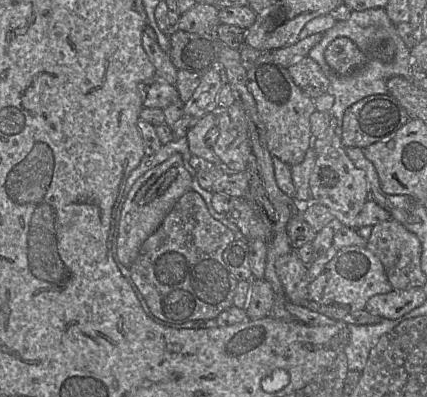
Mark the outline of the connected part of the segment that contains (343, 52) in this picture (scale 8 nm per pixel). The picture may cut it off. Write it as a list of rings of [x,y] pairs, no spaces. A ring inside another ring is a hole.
[[[347,37],[334,39],[325,49],[324,58],[327,65],[337,75],[347,75],[361,68],[368,56]]]

